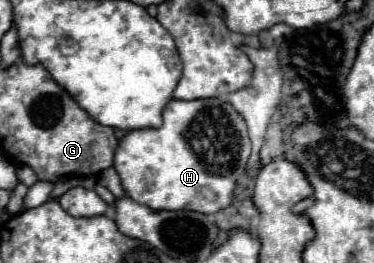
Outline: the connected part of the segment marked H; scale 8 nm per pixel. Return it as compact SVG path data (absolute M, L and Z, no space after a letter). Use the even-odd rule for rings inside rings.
M206 98L206 100L170 100L164 108L164 124L160 128L142 128L142 130L130 130L122 140L120 146L114 154L114 168L122 180L122 186L126 190L126 196L130 196L134 202L144 204L152 210L194 210L194 212L202 212L202 214L214 214L222 208L226 208L232 202L232 192L236 188L236 180L240 178L240 174L246 170L246 162L250 156L250 138L248 138L248 130L246 130L246 122L242 120L242 116L232 108L232 104L228 104L222 98Z

